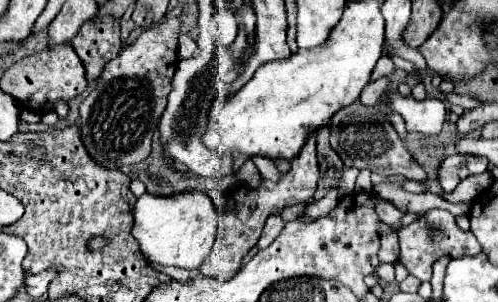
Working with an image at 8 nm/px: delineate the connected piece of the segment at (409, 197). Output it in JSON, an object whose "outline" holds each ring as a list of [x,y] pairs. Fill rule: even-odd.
{"outline":[[[385,182],[373,187],[374,193],[380,198],[385,198],[402,212],[425,212],[433,208],[443,208],[449,210],[455,217],[461,214],[467,215],[470,206],[466,204],[451,204],[445,198],[425,192],[425,194],[411,194],[401,190],[396,183]]]}

